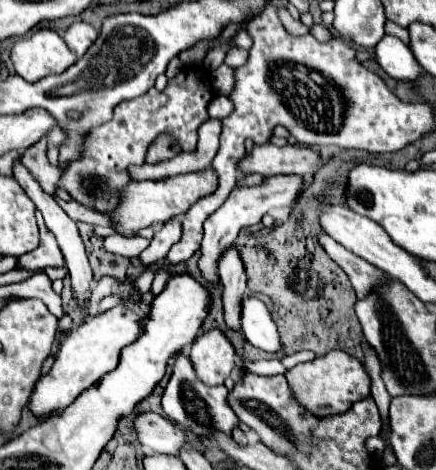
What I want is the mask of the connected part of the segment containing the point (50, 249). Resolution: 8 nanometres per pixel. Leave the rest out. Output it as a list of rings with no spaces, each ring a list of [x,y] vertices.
[[[36,210],[35,216],[40,235],[39,246],[36,250],[32,250],[32,252],[26,252],[26,254],[18,256],[16,270],[28,270],[28,272],[40,274],[40,272],[44,272],[48,266],[62,268],[62,266],[64,266],[64,258],[62,258],[62,252],[60,252],[60,248],[58,248],[58,242],[56,242],[56,238],[54,238],[54,234],[46,228],[40,211]]]

